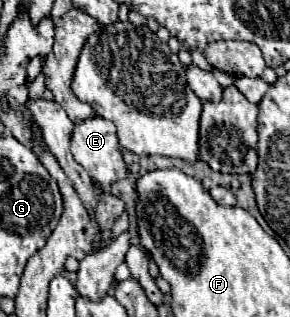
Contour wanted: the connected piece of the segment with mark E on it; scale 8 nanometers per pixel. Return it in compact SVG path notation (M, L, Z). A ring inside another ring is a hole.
M93 117L83 123L75 125L75 131L71 135L71 153L75 161L95 179L101 187L109 187L115 181L125 179L127 167L123 161L123 151L119 149L119 139L117 139L117 129L111 121L103 117Z

